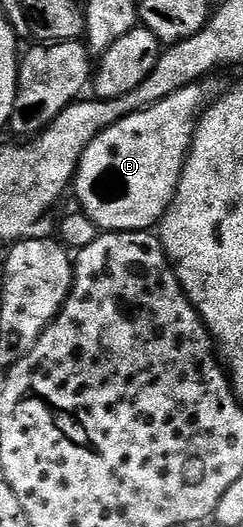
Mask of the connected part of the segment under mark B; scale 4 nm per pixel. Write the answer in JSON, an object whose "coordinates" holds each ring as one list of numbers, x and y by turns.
{"coordinates":[[201,82,188,85,172,97,164,97,156,105,124,117,116,125,104,129,88,145,78,162,78,174,72,184,72,195,78,198,77,205,82,214,92,220,98,229,107,231,150,231,161,220,174,201,174,192,182,176,182,167,190,153,190,143,194,140,196,120,207,106,206,91]]}

